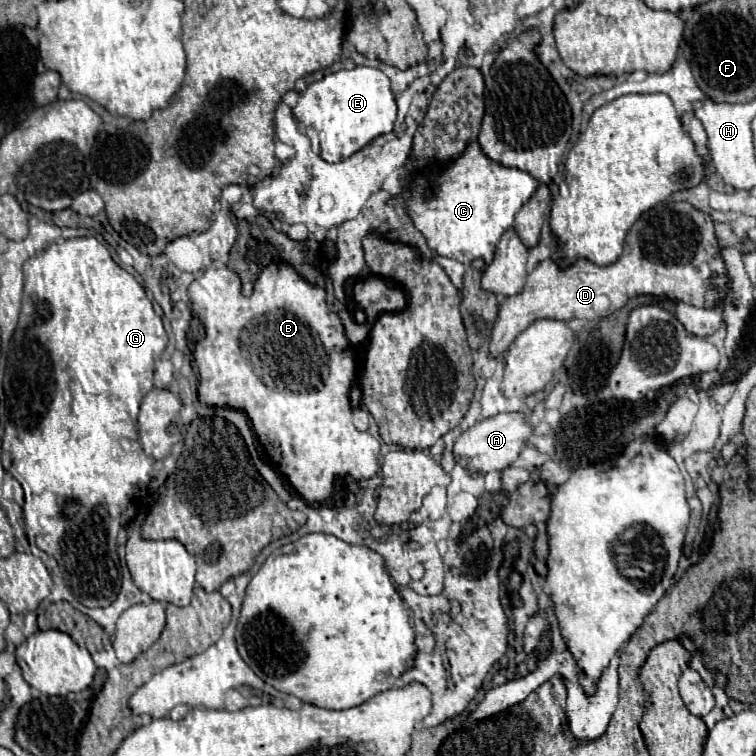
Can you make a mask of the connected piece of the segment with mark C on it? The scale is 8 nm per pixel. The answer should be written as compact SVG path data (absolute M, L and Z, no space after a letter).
M472 142L446 166L434 164L400 176L400 186L408 216L434 254L454 258L462 264L470 264L476 258L490 264L498 240L512 226L514 214L534 194L538 182L528 172L492 162L480 150L480 144Z

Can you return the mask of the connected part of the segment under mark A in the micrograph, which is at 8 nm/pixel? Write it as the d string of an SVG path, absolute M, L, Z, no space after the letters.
M508 412L508 414L498 414L492 418L486 418L478 424L474 424L470 430L466 430L454 444L454 454L456 456L466 456L470 458L468 470L472 474L486 474L490 470L504 470L510 466L520 450L526 446L532 430L528 426L528 420L518 414L518 412Z

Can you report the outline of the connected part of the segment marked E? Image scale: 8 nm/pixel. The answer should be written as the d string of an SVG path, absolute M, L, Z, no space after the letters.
M356 66L352 70L338 70L312 82L304 92L298 92L298 102L292 116L304 126L312 142L312 150L326 162L340 162L376 136L392 130L396 120L396 102L390 90L390 80L378 68Z

